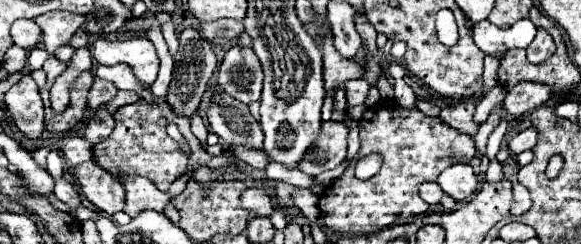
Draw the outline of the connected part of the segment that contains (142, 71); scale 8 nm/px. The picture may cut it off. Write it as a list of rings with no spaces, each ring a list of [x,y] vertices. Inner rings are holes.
[[[102,35],[96,37],[94,41],[94,59],[100,65],[116,65],[116,63],[126,63],[134,69],[136,77],[152,85],[158,75],[158,55],[154,45],[146,37],[130,37],[130,39],[116,39],[110,41]]]

